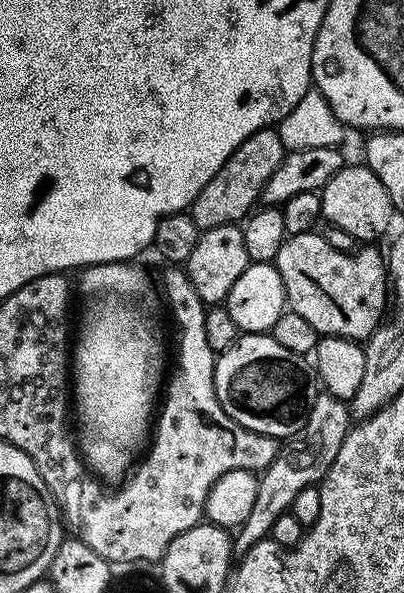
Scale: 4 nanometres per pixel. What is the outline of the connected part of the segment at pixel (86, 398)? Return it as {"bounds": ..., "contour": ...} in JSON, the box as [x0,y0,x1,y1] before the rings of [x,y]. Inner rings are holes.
{"bounds":[71,260,167,484],"contour":[[[129,260],[101,262],[80,271],[81,327],[78,330],[76,327],[75,341],[71,346],[71,398],[79,427],[79,449],[89,469],[109,484],[120,483],[130,473],[139,451],[146,445],[167,374],[165,346],[153,319],[157,302],[159,306],[159,294],[154,283],[153,286],[149,283],[148,272],[133,265],[137,264]]]}

